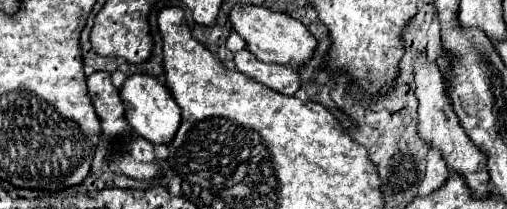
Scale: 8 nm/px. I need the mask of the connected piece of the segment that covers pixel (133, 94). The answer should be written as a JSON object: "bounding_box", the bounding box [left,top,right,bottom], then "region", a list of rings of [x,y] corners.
{"bounding_box":[119,74,181,144],"region":[[[149,74],[127,76],[123,88],[119,90],[119,96],[125,106],[125,120],[129,126],[133,126],[135,134],[147,138],[149,142],[161,142],[161,144],[167,144],[175,136],[175,130],[179,128],[181,110],[173,100],[171,92],[155,76]]]}

